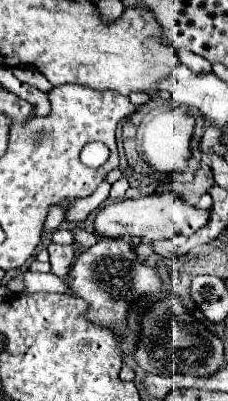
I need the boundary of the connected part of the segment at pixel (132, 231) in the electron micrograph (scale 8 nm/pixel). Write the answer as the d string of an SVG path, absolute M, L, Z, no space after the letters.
M168 191L162 195L154 193L138 199L122 199L118 203L110 203L96 215L94 227L100 237L114 237L114 239L138 237L154 241L154 239L170 239L176 235L188 237L198 229L202 229L208 221L210 221L210 209L198 209L194 205L188 205L176 191Z

